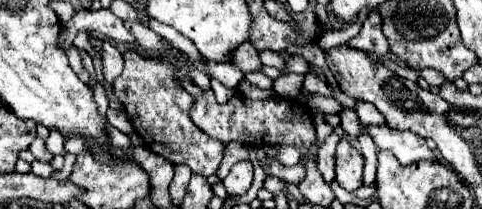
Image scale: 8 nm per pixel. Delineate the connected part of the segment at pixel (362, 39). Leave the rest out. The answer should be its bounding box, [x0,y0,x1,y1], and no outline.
[349,16,389,58]

